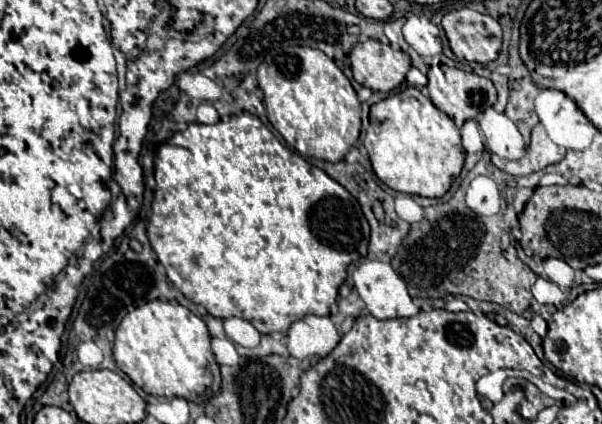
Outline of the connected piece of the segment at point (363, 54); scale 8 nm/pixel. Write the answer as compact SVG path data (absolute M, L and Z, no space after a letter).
M378 39L358 41L348 59L354 79L360 85L380 93L390 93L396 89L412 67L408 53L394 51L390 45L384 45Z

